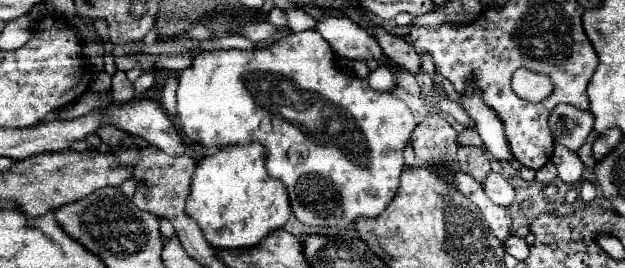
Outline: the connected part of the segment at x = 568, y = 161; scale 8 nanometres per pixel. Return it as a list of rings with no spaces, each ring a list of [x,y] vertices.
[[[555,145],[551,161],[555,163],[561,181],[565,181],[565,183],[577,183],[581,179],[583,163],[577,157],[577,153],[567,151],[567,147],[563,147],[563,145]]]

